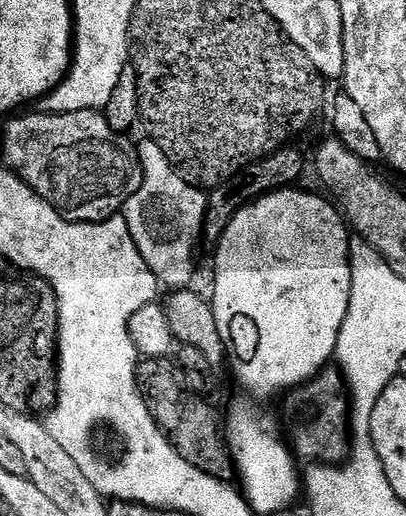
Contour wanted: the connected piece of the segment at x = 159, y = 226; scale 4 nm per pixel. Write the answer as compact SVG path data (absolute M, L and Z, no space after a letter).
M144 140L138 143L139 162L143 166L143 183L141 188L127 201L125 207L125 217L129 224L129 232L141 252L145 256L145 264L153 272L153 276L164 287L167 288L187 288L192 285L191 277L195 274L195 245L200 245L203 232L203 221L207 211L207 194L200 187L186 182L171 162L161 152L161 148L156 142Z

